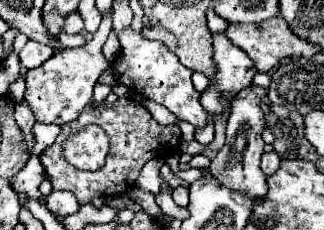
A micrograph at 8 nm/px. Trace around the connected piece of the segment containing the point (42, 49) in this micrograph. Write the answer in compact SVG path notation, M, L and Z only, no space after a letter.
M27 41L27 45L19 51L19 61L23 67L33 69L37 65L41 65L43 61L47 61L55 51L49 45L41 45L35 41Z

